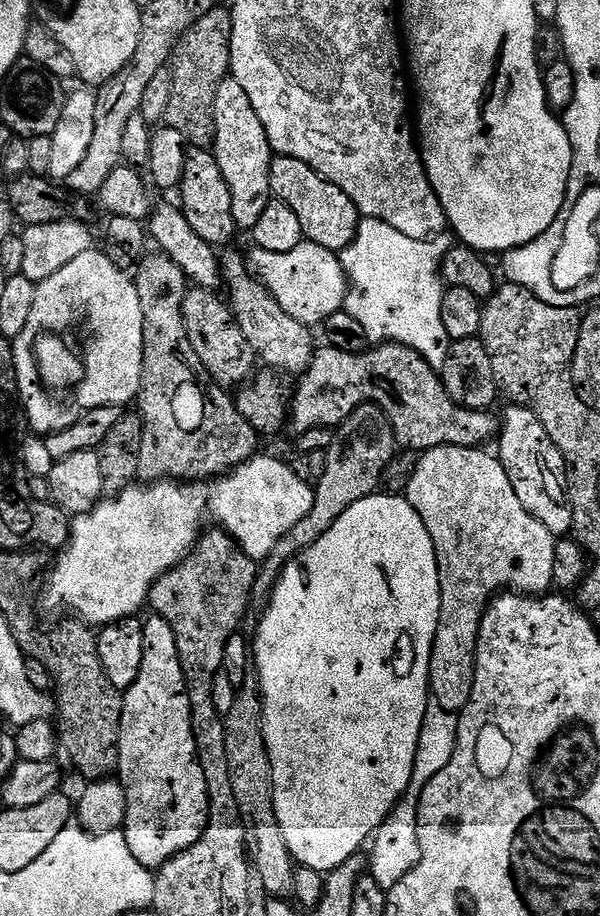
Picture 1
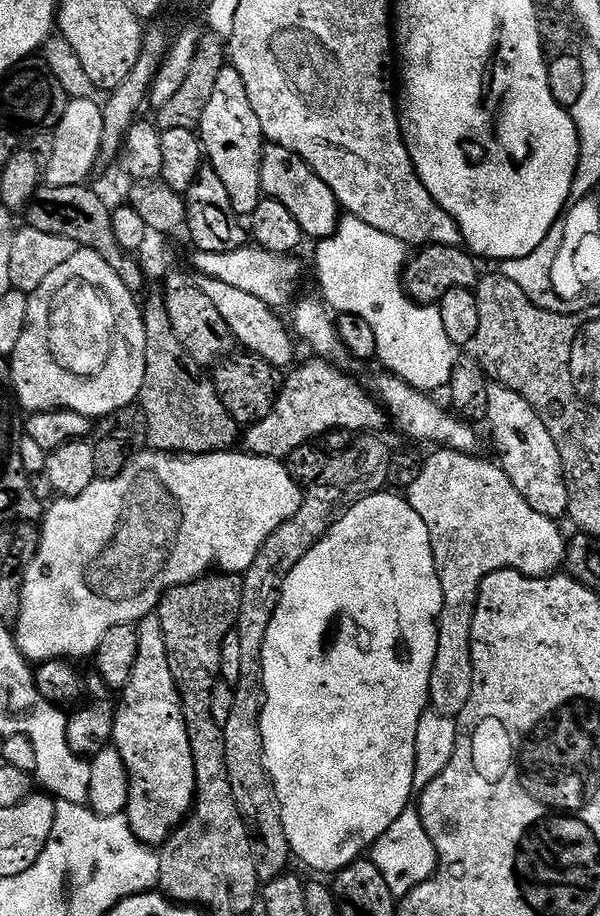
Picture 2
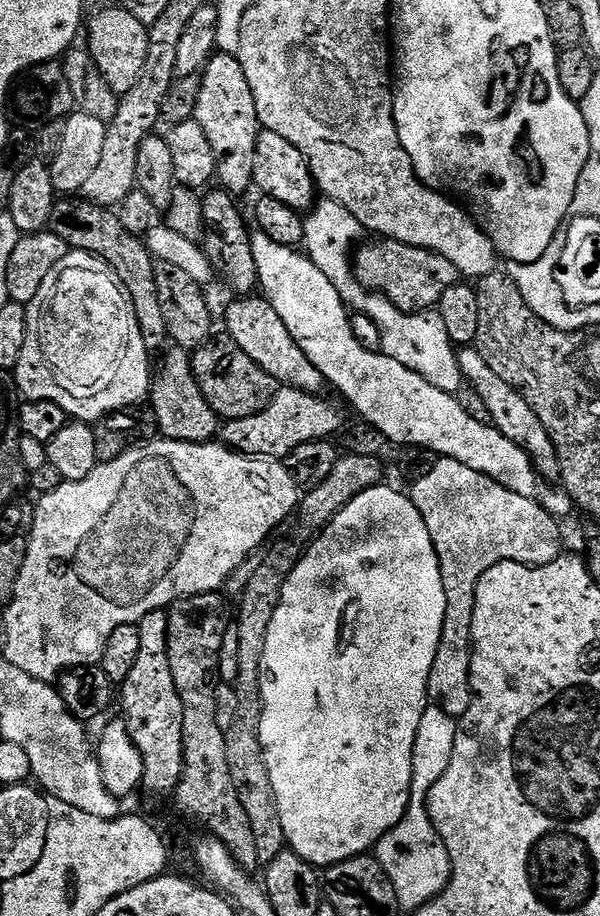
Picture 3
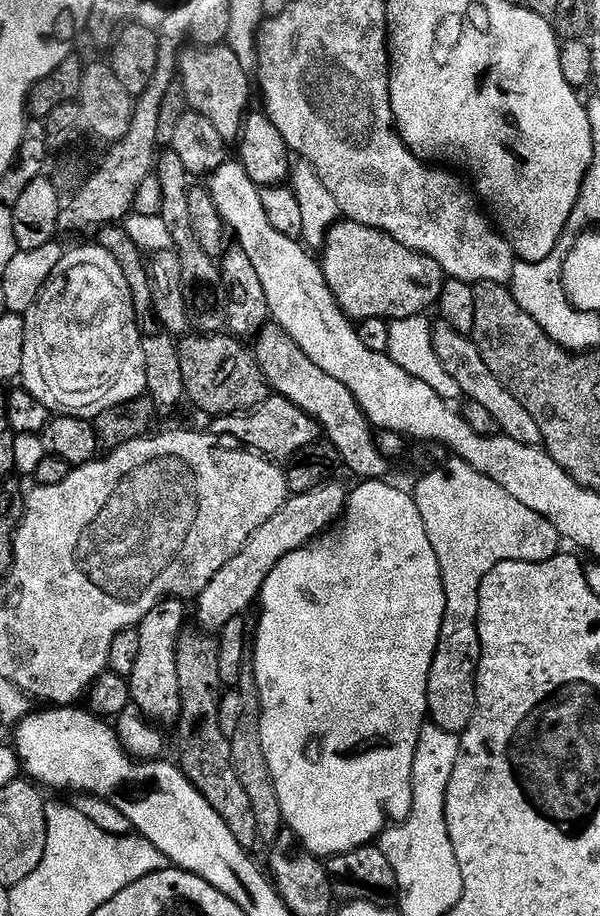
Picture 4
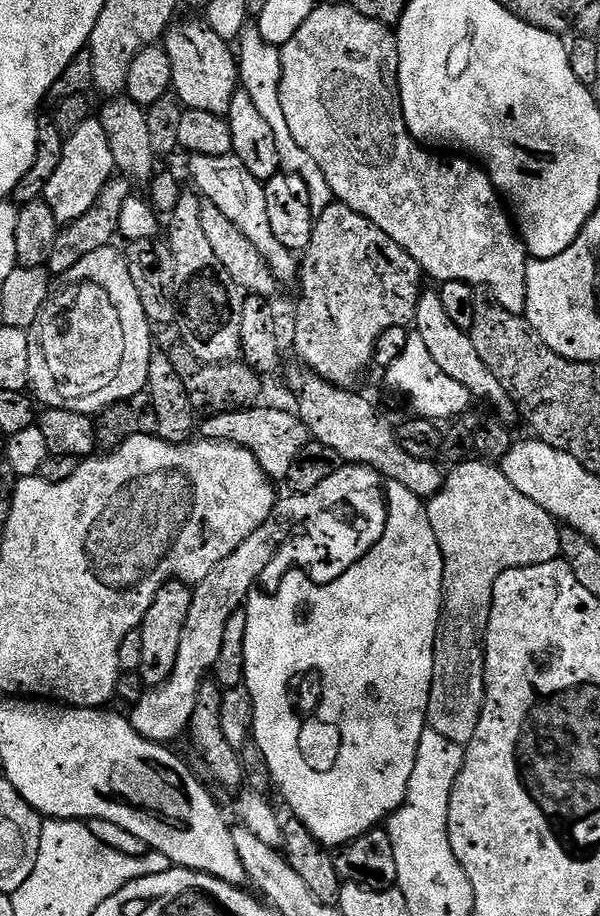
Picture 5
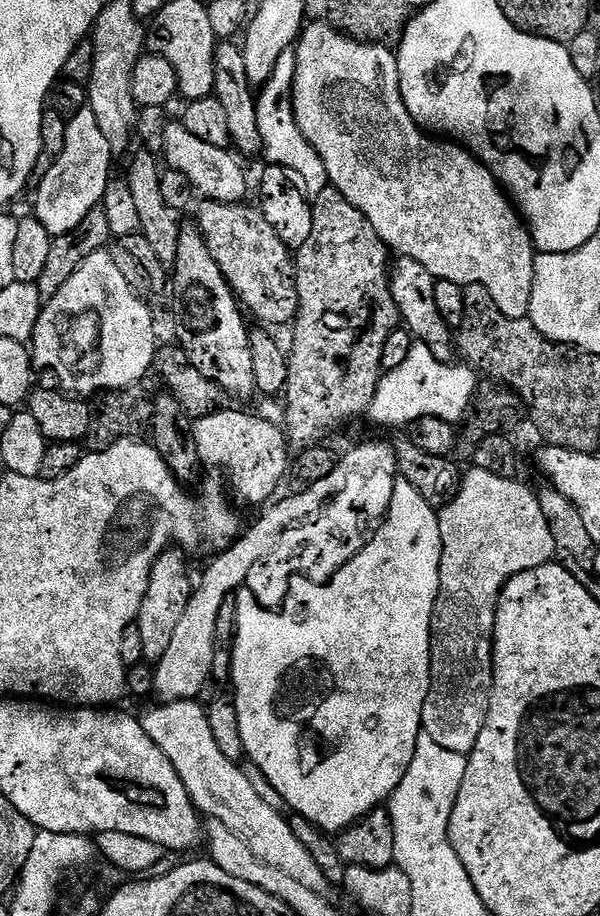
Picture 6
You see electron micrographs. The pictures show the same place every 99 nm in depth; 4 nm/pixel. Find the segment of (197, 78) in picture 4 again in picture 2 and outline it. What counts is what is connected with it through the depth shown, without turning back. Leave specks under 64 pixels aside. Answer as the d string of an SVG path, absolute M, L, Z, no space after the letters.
M226 66L218 74L218 82L214 82L214 94L210 94L206 110L202 110L198 135L200 143L204 145L207 163L226 186L233 210L240 218L251 217L264 196L262 158L266 141L262 122L258 122L258 114L254 114L254 106L250 106L250 94L246 94L242 74L238 74L236 68Z

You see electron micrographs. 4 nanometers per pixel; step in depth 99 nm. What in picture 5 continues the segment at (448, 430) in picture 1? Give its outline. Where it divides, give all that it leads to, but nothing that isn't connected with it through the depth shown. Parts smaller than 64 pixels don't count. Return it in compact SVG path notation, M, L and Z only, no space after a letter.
M253 406L244 408L240 412L227 412L207 417L199 425L199 435L206 440L226 440L229 444L237 444L239 448L250 450L250 454L254 454L258 466L262 466L269 480L287 481L294 458L310 443L308 428L295 411L283 412L280 408L260 407Z

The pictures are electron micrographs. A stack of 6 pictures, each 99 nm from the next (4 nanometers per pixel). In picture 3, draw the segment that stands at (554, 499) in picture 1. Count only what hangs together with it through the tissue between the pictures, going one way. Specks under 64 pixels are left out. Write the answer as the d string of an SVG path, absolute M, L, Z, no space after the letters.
M461 347L458 355L460 372L464 375L465 381L478 394L478 398L482 398L482 402L486 402L486 406L490 410L490 418L496 429L506 438L510 438L510 442L517 444L532 459L533 468L545 481L559 481L560 467L558 466L558 454L554 450L554 442L550 442L550 434L546 434L546 426L542 426L538 414L534 414L534 410L530 410L526 398L522 398L522 394L518 394L518 390L506 386L506 382L502 382L502 378L498 378L498 374L494 374L494 370L490 370L490 366L486 366L486 358L482 358L482 354L476 347Z

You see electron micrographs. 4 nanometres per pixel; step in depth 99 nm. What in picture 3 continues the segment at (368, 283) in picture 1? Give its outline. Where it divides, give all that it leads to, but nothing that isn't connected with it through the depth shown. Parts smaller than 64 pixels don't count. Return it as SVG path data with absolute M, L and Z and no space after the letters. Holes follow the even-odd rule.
M327 198L317 199L310 211L304 216L303 251L308 259L330 278L334 290L344 300L349 309L368 315L381 331L381 346L385 356L394 358L394 362L402 362L410 370L422 374L430 386L438 386L438 390L459 393L465 383L460 372L460 357L457 345L452 343L450 334L446 334L446 322L442 322L439 311L425 310L423 312L403 312L375 290L369 290L356 281L353 265L350 263L350 253L361 243L366 230L338 202ZM349 251L349 252L348 252Z

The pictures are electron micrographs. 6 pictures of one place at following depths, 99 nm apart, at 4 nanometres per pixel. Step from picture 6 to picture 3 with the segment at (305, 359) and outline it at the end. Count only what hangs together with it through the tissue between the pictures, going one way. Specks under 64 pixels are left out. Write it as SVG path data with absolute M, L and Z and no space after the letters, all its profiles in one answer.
M380 238L375 242L377 244L361 243L355 249L356 281L385 296L391 304L398 306L398 310L414 313L435 309L442 294L446 294L450 286L461 283L462 277L454 262L450 262L450 258L442 258L442 254L434 254L428 248L415 248L397 240Z

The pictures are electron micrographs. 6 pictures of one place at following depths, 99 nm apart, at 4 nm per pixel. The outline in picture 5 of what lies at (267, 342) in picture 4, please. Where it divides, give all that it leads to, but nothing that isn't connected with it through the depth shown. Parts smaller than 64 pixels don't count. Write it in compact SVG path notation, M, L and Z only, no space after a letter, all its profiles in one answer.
M295 367L288 372L288 388L296 395L295 411L315 443L330 446L330 450L336 451L344 464L372 467L385 481L393 480L406 486L410 494L425 502L440 492L445 469L435 459L412 458L405 452L399 445L393 422L391 424L386 417L380 416L379 410L366 397L359 396L356 390L339 388L337 384L326 382L303 367Z

